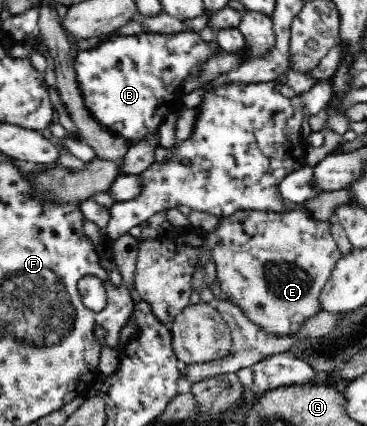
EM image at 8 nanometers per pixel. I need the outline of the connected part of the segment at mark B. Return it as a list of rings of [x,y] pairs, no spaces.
[[[115,30],[114,34],[111,34],[111,36],[107,35],[107,38],[102,40],[101,43],[97,44],[97,46],[91,47],[90,49],[80,50],[77,53],[76,58],[74,58],[73,66],[75,67],[75,76],[78,82],[78,87],[79,87],[79,90],[81,91],[81,96],[83,97],[83,100],[84,100],[84,107],[90,112],[92,117],[95,120],[97,120],[97,122],[100,122],[109,132],[112,132],[116,136],[122,136],[128,142],[130,146],[133,144],[137,144],[137,142],[141,142],[141,140],[143,140],[145,136],[151,136],[151,134],[155,130],[157,130],[157,128],[159,128],[161,124],[163,124],[163,120],[165,120],[165,116],[167,116],[169,112],[174,111],[174,110],[177,111],[182,108],[182,100],[183,100],[183,97],[186,95],[185,93],[183,93],[183,80],[185,80],[185,78],[189,76],[189,72],[191,72],[193,68],[197,68],[197,66],[201,66],[201,64],[203,64],[203,62],[207,62],[207,60],[211,58],[211,56],[219,55],[220,46],[219,46],[219,43],[217,43],[215,38],[213,38],[210,42],[203,41],[203,38],[201,38],[201,36],[199,35],[199,32],[197,33],[197,31],[181,31],[181,32],[176,32],[175,34],[171,33],[171,34],[166,34],[166,35],[161,34],[161,33],[145,33],[145,32],[143,32],[140,35],[117,35],[115,33],[116,31],[117,30]]]

